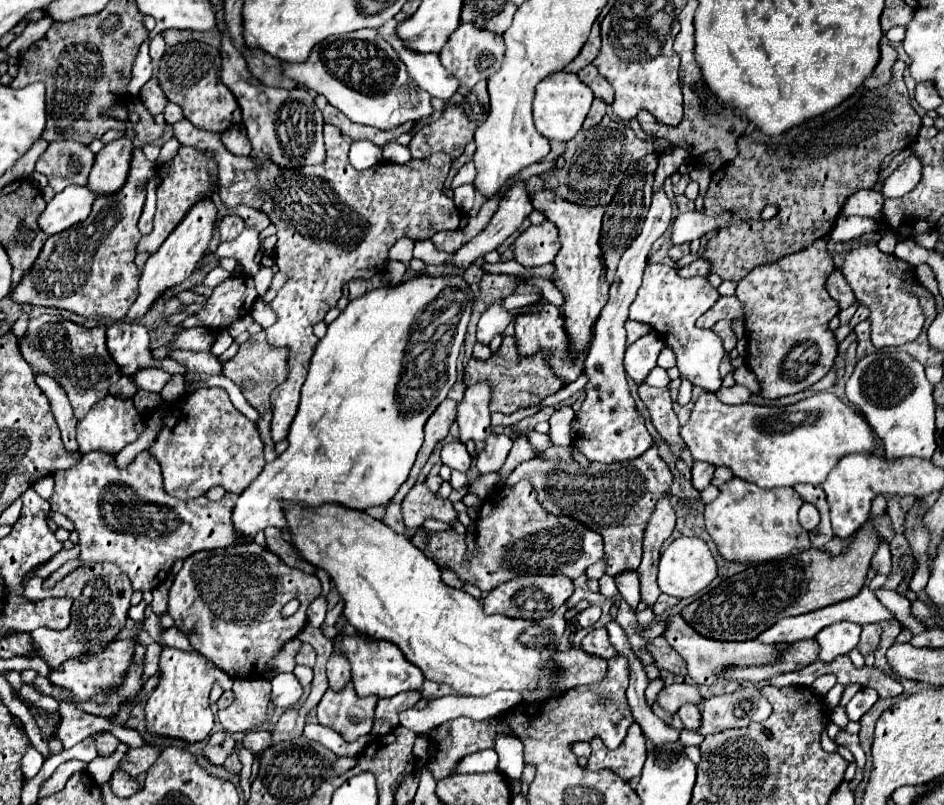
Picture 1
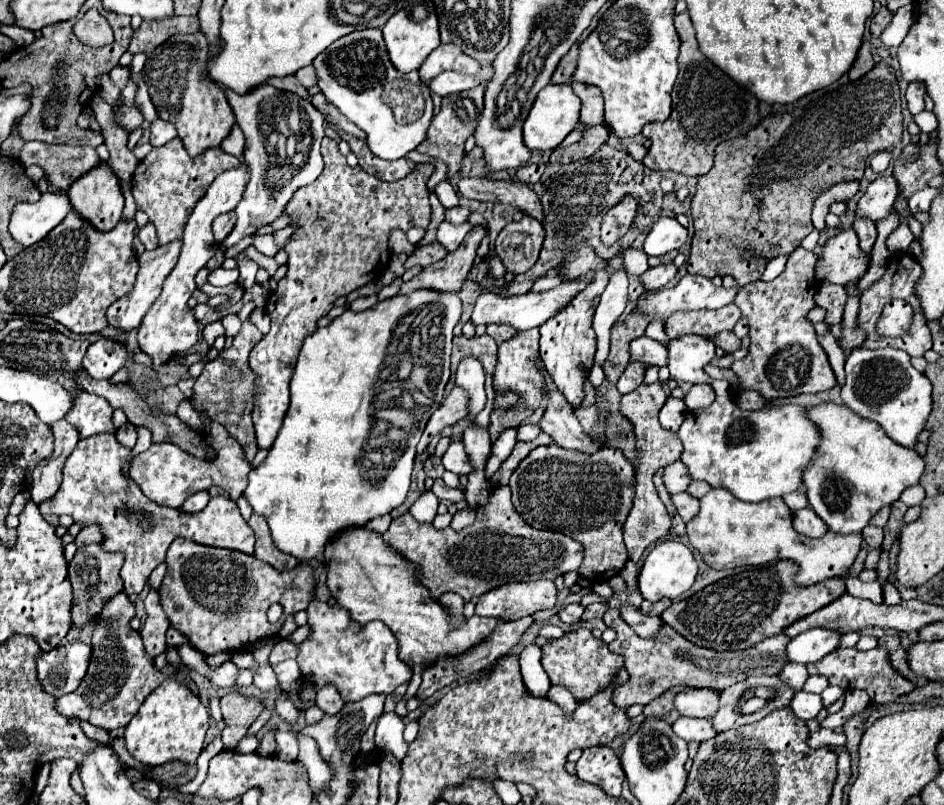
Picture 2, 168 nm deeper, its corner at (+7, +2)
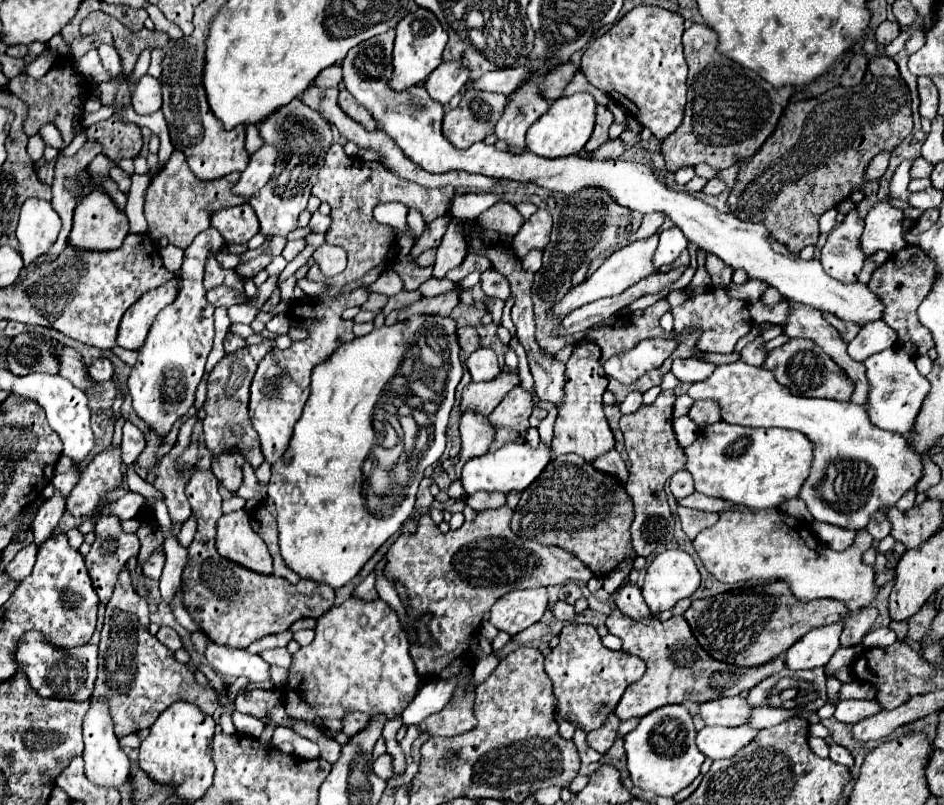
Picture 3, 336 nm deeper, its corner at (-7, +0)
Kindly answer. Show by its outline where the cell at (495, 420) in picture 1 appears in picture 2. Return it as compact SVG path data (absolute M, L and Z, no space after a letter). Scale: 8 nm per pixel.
M530 329L530 331L520 331L514 339L506 341L500 345L498 349L498 363L496 363L496 371L494 371L493 388L496 393L502 394L507 391L513 391L520 396L519 402L510 407L510 409L494 409L490 413L490 437L492 443L500 437L502 431L506 429L516 429L526 417L530 417L534 413L534 409L542 403L544 399L544 377L538 371L538 329Z

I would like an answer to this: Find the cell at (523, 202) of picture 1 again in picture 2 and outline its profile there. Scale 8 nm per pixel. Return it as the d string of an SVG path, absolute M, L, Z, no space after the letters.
M476 225L454 253L448 253L444 259L422 269L422 273L418 277L414 277L412 281L402 283L402 287L398 289L398 295L408 295L416 289L458 293L466 281L466 275L472 269L472 261L476 257L476 247L480 245L480 241L486 233L488 233L486 227Z

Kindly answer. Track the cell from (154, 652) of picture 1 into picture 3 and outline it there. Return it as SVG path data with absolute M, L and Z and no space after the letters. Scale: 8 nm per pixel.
M160 627L160 631L156 633L156 637L158 637L170 651L176 651L176 649L182 647L180 635L178 635L174 629L170 629L170 627Z

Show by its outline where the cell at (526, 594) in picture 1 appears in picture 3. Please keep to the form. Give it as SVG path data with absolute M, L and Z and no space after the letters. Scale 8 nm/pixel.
M524 589L524 591L510 591L508 595L500 597L490 609L490 623L500 631L510 635L520 633L522 629L530 627L532 623L540 621L544 611L550 607L548 589Z

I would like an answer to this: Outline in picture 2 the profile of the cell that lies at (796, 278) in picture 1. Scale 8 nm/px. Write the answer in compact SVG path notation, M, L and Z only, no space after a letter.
M798 247L786 263L780 277L770 283L754 281L740 287L734 303L740 307L742 317L750 325L750 353L748 357L734 361L732 371L744 383L746 389L754 389L766 399L790 399L802 393L830 391L836 385L836 377L830 369L828 357L816 339L816 331L806 319L806 313L814 307L814 295L820 289L820 281L814 277L816 255Z

